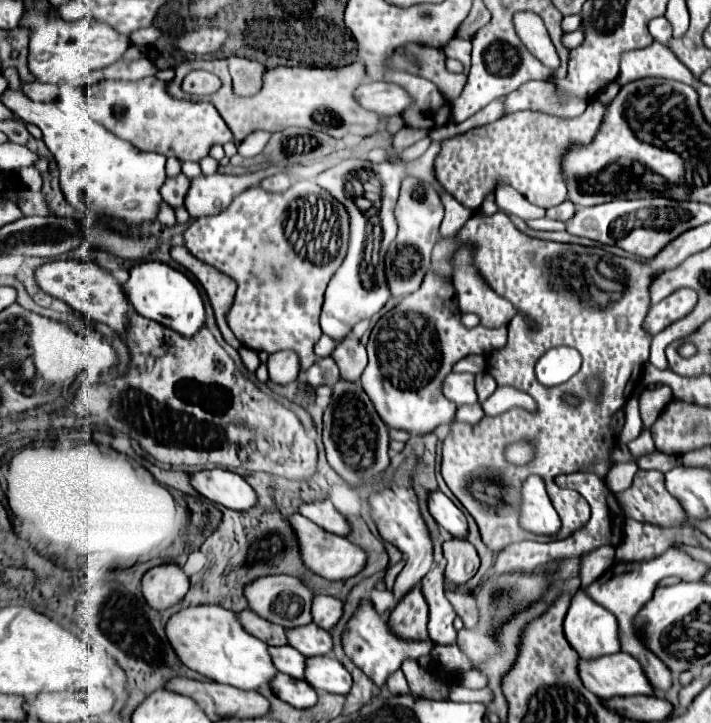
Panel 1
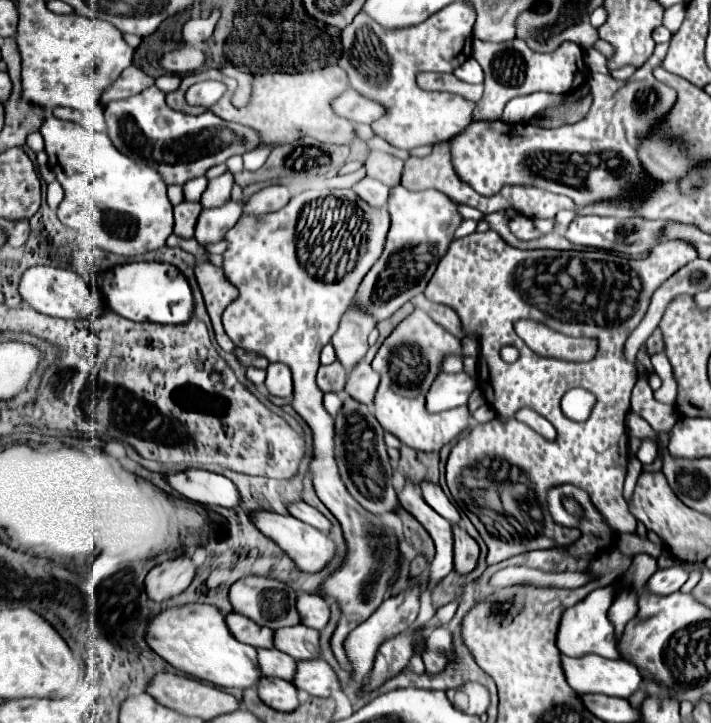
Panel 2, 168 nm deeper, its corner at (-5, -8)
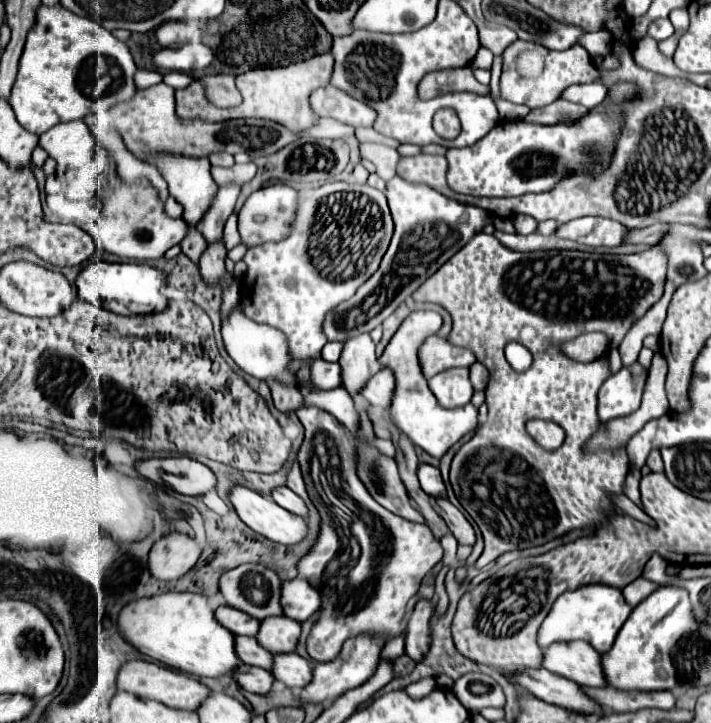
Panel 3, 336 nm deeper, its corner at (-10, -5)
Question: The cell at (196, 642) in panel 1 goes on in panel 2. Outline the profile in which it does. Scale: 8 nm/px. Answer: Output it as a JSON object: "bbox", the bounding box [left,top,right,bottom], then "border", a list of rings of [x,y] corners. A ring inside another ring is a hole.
{"bbox":[146,604,260,688],"border":[[[184,604],[166,608],[152,616],[146,624],[146,642],[176,670],[210,682],[220,688],[250,688],[258,682],[260,670],[256,662],[256,648],[238,642],[216,606]]]}

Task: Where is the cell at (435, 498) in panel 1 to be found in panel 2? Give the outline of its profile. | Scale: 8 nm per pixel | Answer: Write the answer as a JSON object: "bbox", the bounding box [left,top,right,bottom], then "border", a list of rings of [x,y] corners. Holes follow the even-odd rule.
{"bbox":[420,482,460,524],"border":[[[422,482],[420,484],[420,490],[422,490],[422,496],[426,500],[428,506],[432,506],[440,516],[444,516],[450,524],[458,524],[460,522],[460,514],[458,510],[452,506],[452,502],[446,498],[446,494],[442,492],[440,484],[434,484],[434,482]]]}

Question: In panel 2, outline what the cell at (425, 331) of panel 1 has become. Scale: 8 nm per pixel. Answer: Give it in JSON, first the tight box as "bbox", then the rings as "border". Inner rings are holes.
{"bbox":[372,310,468,452],"border":[[[414,310],[394,328],[372,360],[372,368],[382,376],[374,398],[376,418],[382,428],[392,432],[402,444],[420,452],[440,452],[444,444],[468,428],[468,408],[430,414],[424,406],[428,386],[440,374],[440,362],[446,354],[460,354],[460,340],[436,324],[426,312]]]}

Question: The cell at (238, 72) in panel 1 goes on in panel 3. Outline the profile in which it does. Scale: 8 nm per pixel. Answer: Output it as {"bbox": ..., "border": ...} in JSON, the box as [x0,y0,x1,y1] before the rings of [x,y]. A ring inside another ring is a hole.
{"bbox":[201,75,241,107],"border":[[[207,75],[201,81],[203,81],[203,85],[207,89],[207,97],[213,105],[235,107],[241,103],[241,93],[235,85],[233,75]]]}

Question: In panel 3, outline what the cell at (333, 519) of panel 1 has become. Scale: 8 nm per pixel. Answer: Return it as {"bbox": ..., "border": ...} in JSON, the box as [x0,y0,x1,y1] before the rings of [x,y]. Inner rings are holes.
{"bbox":[273,487,309,517],"border":[[[279,487],[279,489],[275,489],[275,491],[273,491],[273,501],[275,501],[277,505],[281,505],[283,509],[299,515],[299,517],[307,517],[307,515],[309,515],[309,509],[307,509],[305,501],[303,501],[297,493],[293,493],[289,487]]]}

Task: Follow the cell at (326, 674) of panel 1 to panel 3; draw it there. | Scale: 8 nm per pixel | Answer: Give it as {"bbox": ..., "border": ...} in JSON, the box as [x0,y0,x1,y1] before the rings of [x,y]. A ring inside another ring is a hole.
{"bbox":[271,653,313,689],"border":[[[297,653],[275,655],[275,669],[271,669],[271,673],[277,681],[285,683],[291,689],[303,689],[313,679],[311,663]]]}

